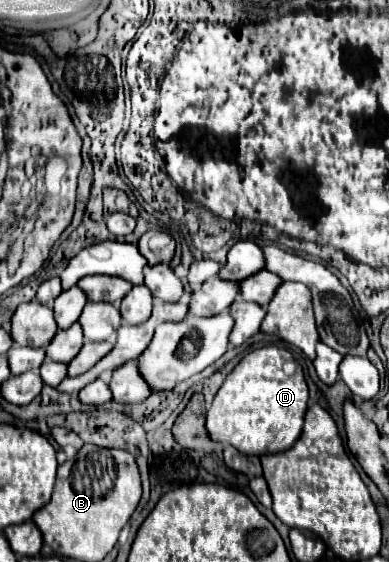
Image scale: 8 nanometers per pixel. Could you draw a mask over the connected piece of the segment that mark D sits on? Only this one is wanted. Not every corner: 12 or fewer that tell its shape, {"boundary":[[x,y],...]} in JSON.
{"boundary":[[261,347],[207,411],[213,441],[287,451],[309,389],[287,349]]}

